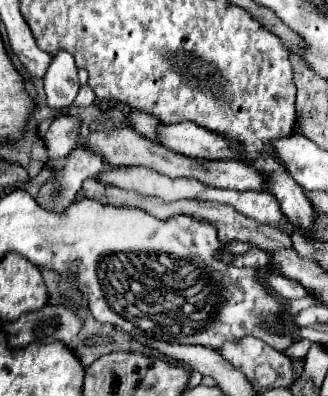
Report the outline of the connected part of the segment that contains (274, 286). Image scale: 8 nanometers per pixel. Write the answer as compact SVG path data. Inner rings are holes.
M272 272L272 274L266 276L264 282L268 282L270 290L274 294L278 294L280 298L302 298L302 296L306 296L306 288L300 282L290 280L290 278L284 278L280 274L274 274Z

